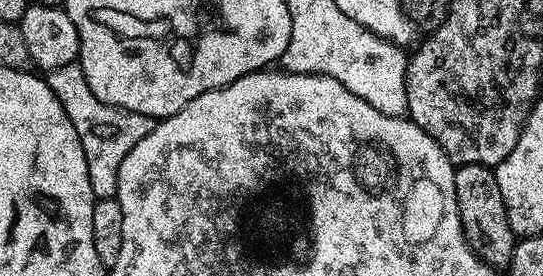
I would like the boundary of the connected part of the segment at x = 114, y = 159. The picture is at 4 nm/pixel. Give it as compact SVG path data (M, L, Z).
M77 62L60 65L60 69L49 72L45 80L52 93L56 93L56 101L64 105L64 113L68 113L68 121L72 121L72 126L80 137L80 145L84 145L84 157L88 161L88 177L92 181L95 200L115 198L120 161L128 157L136 141L148 137L155 120L148 115L125 111L123 107L113 107L100 101L100 97L96 97L96 93L88 89L88 81Z

